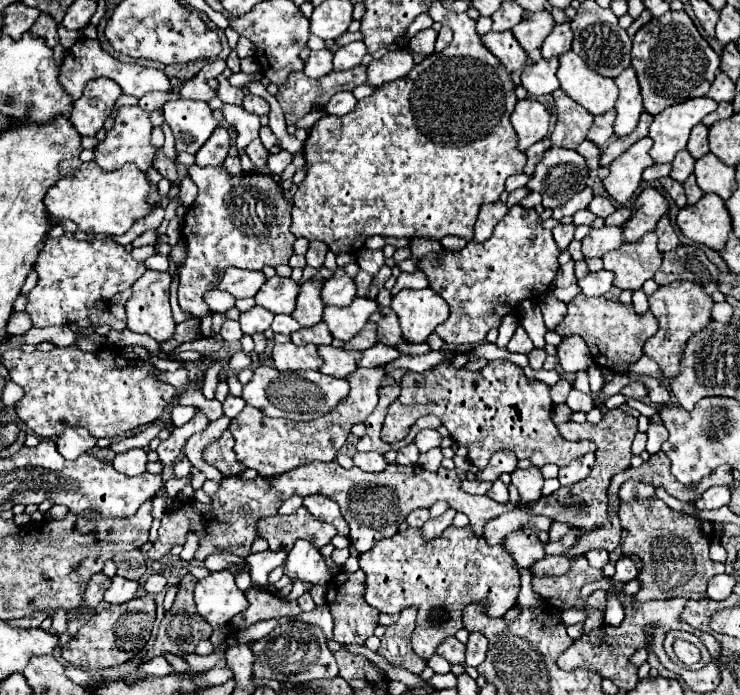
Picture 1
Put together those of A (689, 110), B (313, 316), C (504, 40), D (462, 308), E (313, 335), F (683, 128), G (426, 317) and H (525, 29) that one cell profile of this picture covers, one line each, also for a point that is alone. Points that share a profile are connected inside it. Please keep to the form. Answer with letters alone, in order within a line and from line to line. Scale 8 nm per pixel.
A F
B
C
D
E
G
H

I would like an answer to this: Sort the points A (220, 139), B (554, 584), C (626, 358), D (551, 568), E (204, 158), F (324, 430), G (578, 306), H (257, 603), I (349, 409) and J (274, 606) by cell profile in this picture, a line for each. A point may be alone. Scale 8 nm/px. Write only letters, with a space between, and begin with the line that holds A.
A E
B
C G
D
F I
H J

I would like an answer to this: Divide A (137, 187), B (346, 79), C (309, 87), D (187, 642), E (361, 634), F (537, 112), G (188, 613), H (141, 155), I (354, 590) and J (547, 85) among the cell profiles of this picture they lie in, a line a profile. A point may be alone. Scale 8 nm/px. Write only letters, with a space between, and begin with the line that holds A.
A
B C
D G
E I
F
H
J

